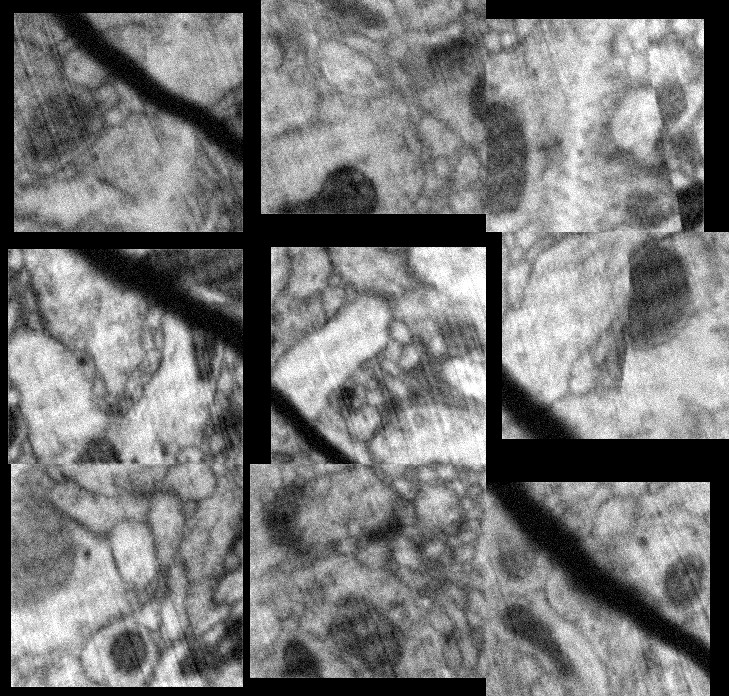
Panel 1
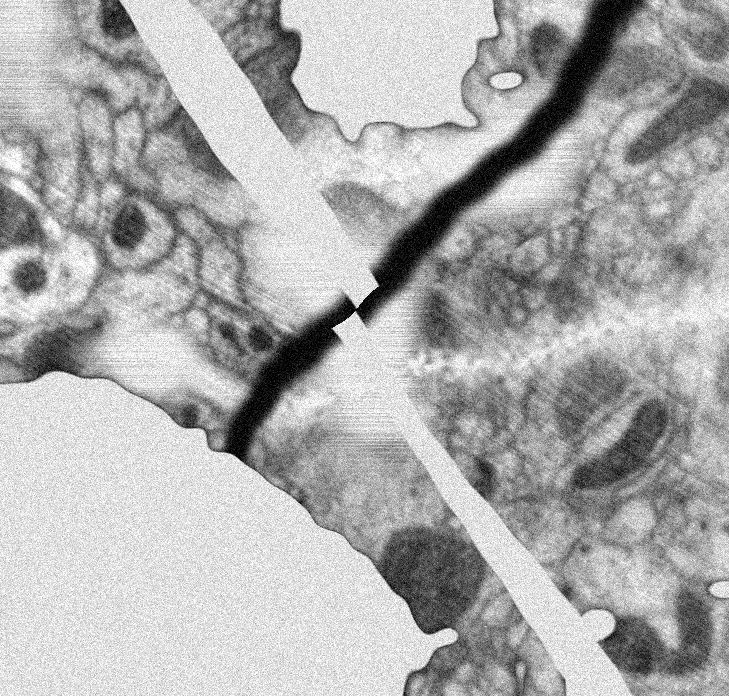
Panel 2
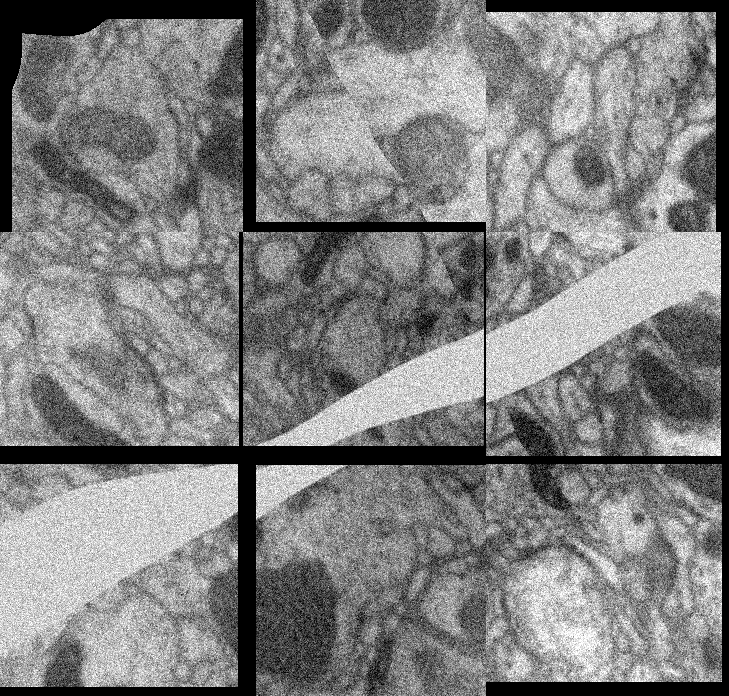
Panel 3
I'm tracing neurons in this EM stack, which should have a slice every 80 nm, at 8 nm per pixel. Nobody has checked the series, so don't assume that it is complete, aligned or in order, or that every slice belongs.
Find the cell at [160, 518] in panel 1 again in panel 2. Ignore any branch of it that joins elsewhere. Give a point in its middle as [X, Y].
[94, 114]

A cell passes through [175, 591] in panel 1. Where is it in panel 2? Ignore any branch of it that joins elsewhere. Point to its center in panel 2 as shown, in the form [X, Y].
[87, 205]

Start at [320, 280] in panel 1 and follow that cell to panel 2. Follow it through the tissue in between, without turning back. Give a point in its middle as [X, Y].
[217, 263]

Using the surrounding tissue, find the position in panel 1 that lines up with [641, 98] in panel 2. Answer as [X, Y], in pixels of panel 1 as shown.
[582, 626]

